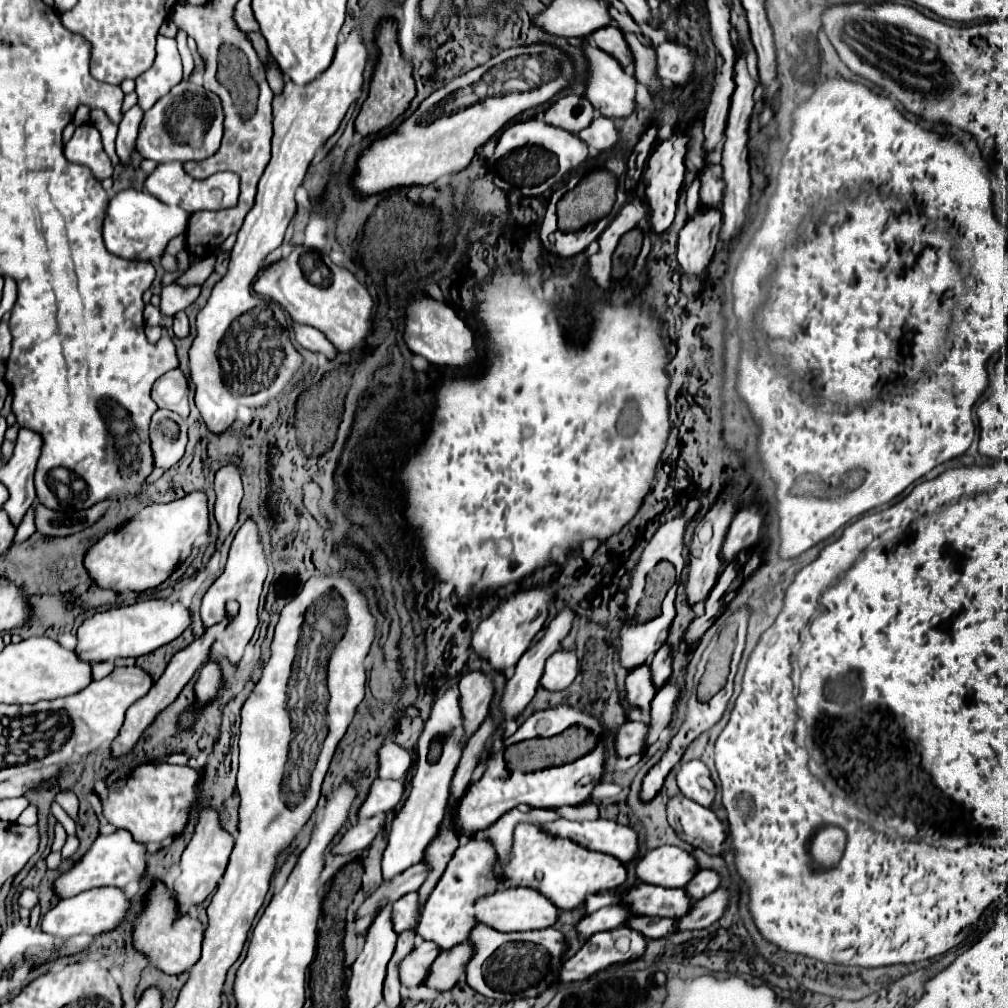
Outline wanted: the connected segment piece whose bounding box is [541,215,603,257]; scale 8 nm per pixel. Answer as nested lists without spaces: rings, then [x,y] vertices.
[[[547,215],[541,223],[541,241],[543,241],[543,245],[551,253],[557,253],[559,257],[571,257],[575,253],[581,253],[601,233],[603,233],[603,221],[589,223],[587,227],[583,227],[581,231],[575,231],[575,233],[559,231],[555,215]]]

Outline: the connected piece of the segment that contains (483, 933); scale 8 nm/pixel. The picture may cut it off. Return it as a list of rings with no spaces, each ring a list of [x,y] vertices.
[[[475,925],[467,939],[473,955],[467,963],[467,983],[477,993],[495,1001],[511,1001],[517,995],[537,995],[545,991],[559,975],[565,943],[559,931],[547,927],[543,931],[501,933],[485,925]]]

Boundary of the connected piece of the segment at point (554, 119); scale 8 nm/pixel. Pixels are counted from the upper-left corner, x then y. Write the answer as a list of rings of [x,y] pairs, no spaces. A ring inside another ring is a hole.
[[[563,95],[543,111],[549,125],[567,129],[571,133],[585,129],[591,123],[593,113],[595,111],[591,103],[587,99],[581,99],[579,95]]]

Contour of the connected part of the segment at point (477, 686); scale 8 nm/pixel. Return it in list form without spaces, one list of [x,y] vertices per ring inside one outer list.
[[[481,671],[467,673],[459,681],[459,707],[463,711],[463,729],[465,729],[465,741],[473,735],[475,729],[483,723],[483,719],[489,713],[489,703],[493,697],[493,683],[491,677],[487,677]]]

